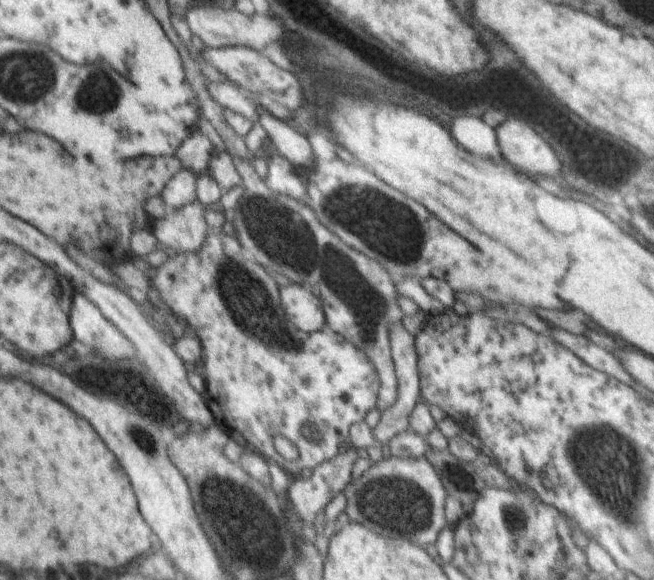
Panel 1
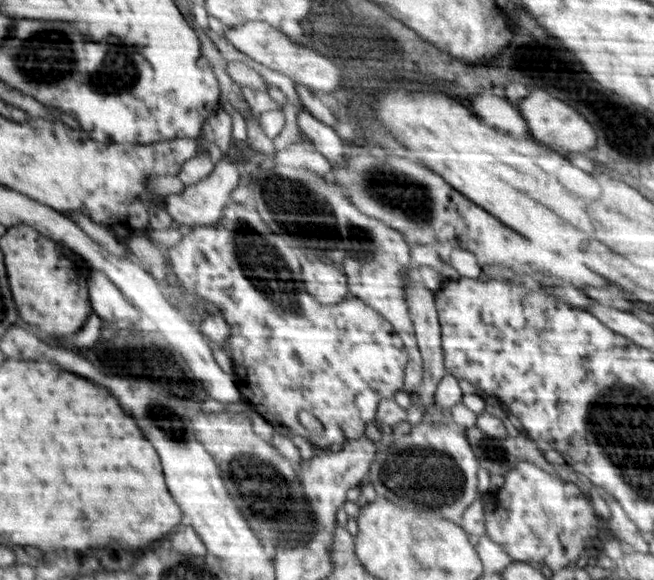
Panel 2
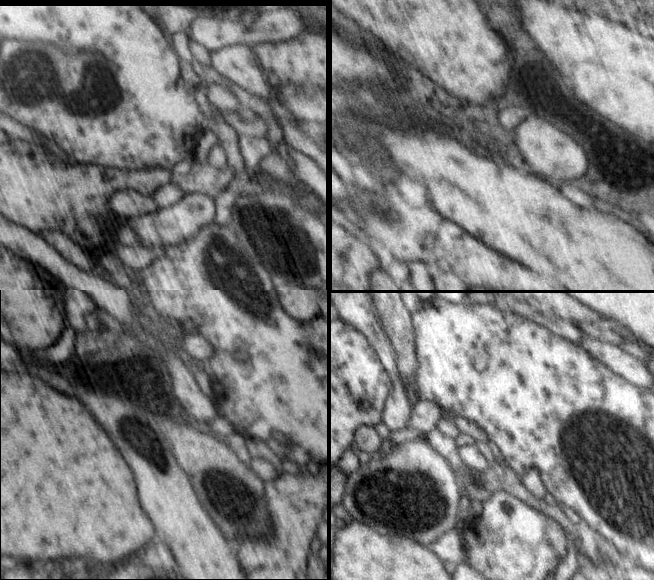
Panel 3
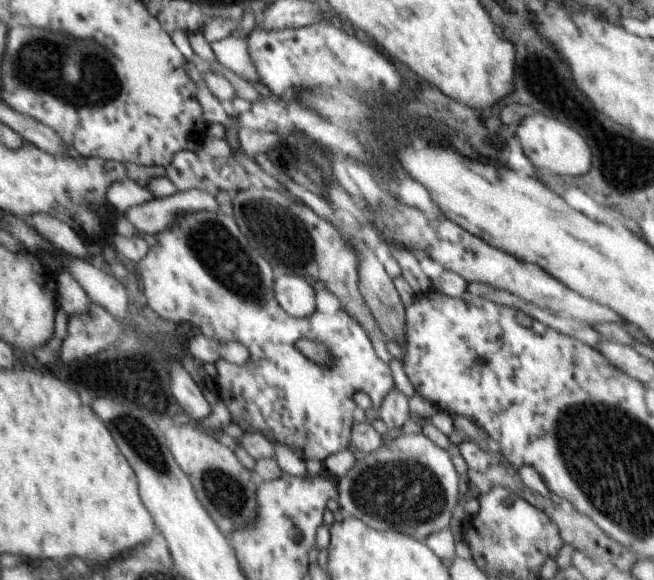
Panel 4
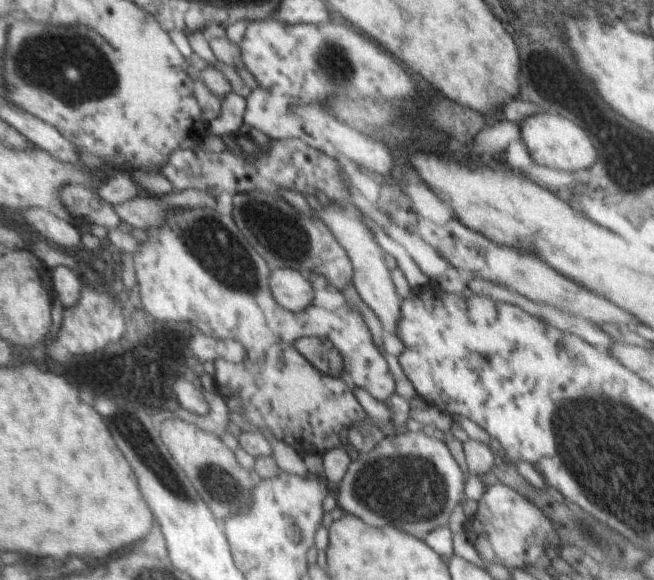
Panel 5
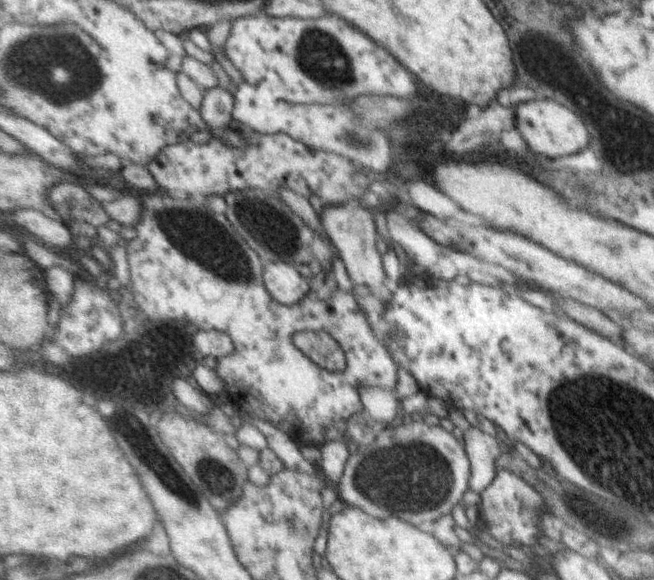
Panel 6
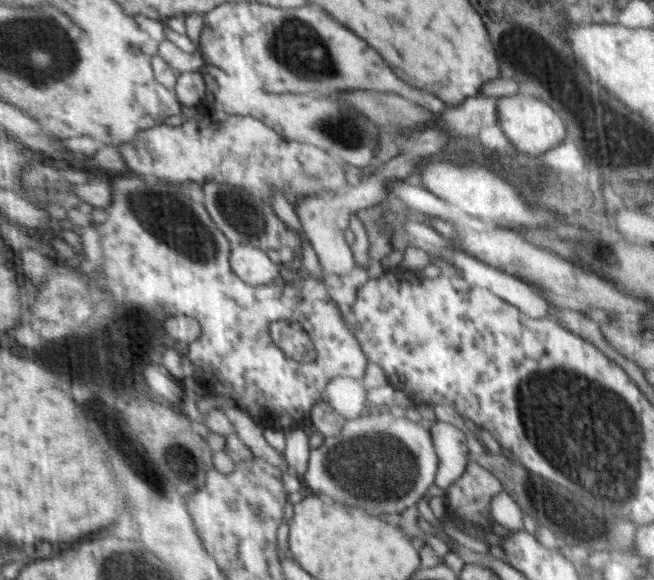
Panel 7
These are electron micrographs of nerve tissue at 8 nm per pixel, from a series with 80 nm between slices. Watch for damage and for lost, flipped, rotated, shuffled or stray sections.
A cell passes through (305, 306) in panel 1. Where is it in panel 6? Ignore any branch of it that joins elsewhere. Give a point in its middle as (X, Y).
(285, 282)

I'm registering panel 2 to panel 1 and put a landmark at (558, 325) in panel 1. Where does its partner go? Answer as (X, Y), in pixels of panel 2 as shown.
(581, 297)

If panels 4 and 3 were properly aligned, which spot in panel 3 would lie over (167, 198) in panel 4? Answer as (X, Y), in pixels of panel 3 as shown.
(166, 204)

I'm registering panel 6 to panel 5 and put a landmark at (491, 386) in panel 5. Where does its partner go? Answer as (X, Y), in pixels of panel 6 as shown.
(490, 376)

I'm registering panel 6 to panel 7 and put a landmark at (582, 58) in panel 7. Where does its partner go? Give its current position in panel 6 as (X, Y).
(603, 59)

